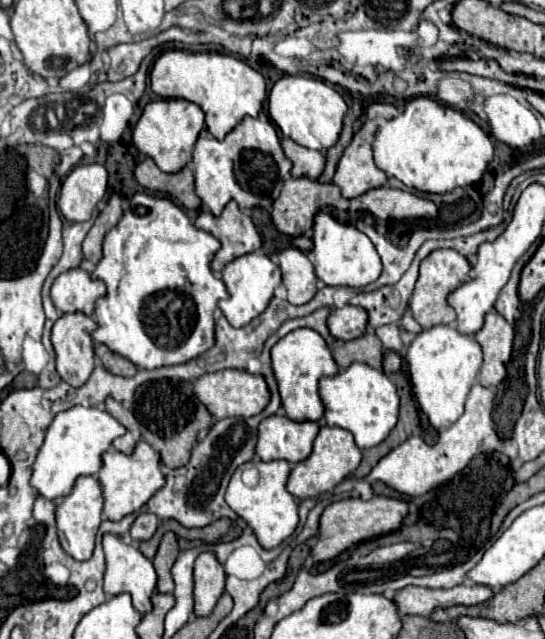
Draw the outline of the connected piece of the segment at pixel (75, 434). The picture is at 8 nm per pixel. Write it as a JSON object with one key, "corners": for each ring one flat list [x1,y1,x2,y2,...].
{"corners":[[76,405,68,411,58,413,46,431,44,445,40,447,38,459,32,467,30,485,46,499,66,497,72,491,78,477,96,475,100,471,102,455,122,433,126,433,126,429,108,411,100,407]]}

